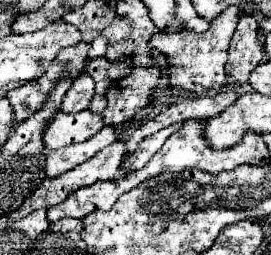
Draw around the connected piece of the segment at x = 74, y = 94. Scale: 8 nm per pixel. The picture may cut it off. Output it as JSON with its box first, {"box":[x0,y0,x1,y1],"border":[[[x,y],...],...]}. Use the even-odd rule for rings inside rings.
{"box":[61,74,95,114],"border":[[[83,74],[81,78],[77,78],[73,82],[69,92],[63,96],[61,110],[67,112],[67,114],[75,114],[75,112],[87,110],[93,96],[95,96],[95,82],[93,82],[93,78],[89,74]]]}

